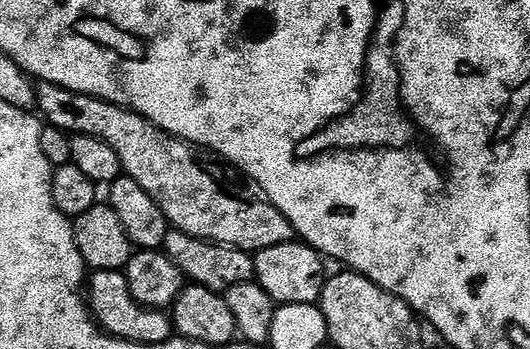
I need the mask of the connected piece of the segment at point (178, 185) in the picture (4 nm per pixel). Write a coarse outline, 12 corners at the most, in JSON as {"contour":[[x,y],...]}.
{"contour":[[47,81],[37,112],[108,143],[177,232],[251,255],[295,240],[218,154]]}

